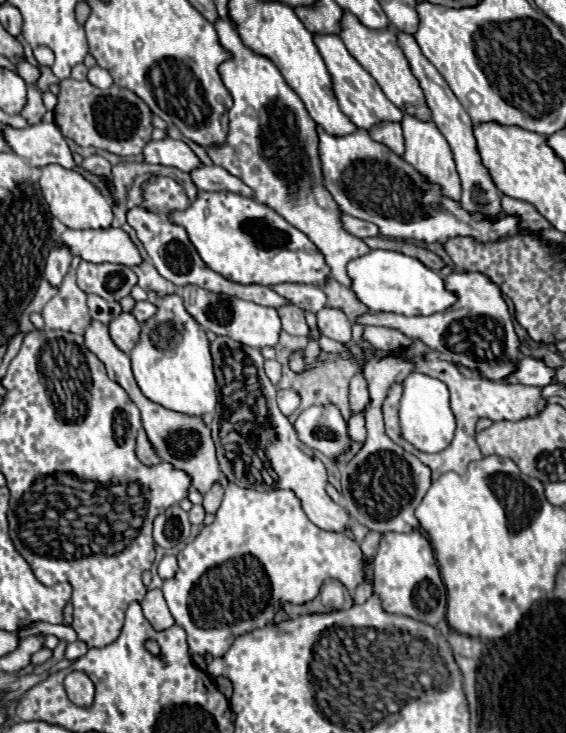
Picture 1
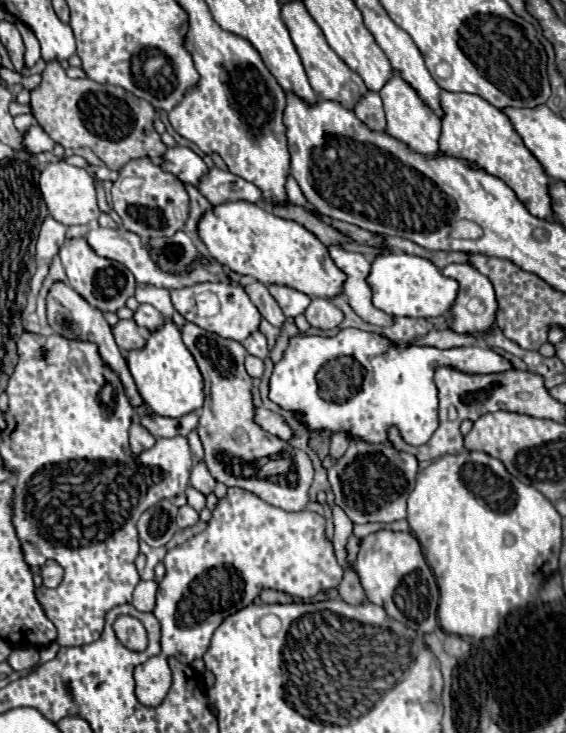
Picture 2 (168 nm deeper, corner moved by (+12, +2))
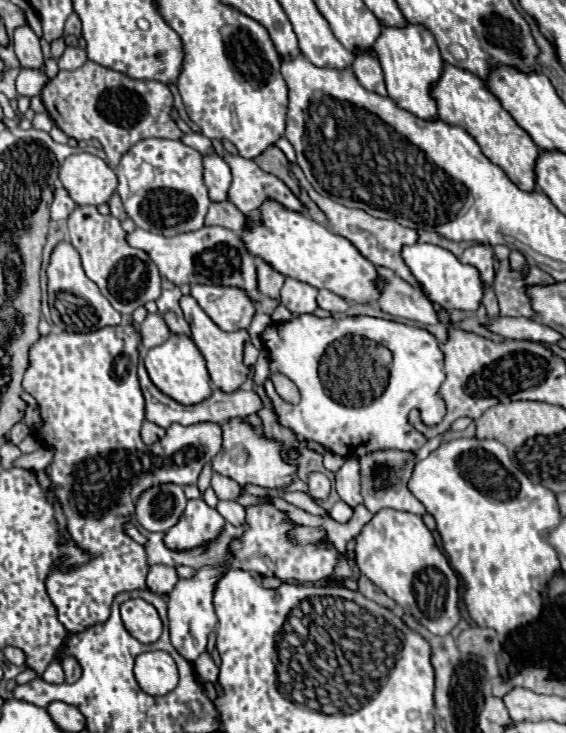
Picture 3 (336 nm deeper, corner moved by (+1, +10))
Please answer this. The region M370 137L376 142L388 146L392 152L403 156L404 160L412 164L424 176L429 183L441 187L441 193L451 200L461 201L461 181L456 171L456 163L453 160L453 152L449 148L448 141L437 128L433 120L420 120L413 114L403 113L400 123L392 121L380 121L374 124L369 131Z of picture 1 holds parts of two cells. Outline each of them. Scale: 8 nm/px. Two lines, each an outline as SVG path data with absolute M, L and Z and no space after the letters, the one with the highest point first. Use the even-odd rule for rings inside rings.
M403 113L399 124L401 124L403 130L405 143L404 160L412 164L413 168L416 168L429 183L434 183L441 187L443 195L448 196L451 200L461 201L461 181L456 171L453 152L449 148L448 141L433 120L420 120L413 114Z
M380 121L374 124L369 131L370 137L376 142L388 146L399 156L404 155L405 143L401 124L392 121Z

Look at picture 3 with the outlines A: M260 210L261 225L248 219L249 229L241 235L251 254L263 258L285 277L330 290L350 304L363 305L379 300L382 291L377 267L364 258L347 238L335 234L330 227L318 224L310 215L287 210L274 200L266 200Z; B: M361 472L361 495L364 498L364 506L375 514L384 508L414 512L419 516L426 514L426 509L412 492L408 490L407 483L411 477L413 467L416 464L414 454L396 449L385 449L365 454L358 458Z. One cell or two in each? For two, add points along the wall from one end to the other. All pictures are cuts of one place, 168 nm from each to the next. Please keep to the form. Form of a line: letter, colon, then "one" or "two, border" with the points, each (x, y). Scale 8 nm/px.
A: one
B: one

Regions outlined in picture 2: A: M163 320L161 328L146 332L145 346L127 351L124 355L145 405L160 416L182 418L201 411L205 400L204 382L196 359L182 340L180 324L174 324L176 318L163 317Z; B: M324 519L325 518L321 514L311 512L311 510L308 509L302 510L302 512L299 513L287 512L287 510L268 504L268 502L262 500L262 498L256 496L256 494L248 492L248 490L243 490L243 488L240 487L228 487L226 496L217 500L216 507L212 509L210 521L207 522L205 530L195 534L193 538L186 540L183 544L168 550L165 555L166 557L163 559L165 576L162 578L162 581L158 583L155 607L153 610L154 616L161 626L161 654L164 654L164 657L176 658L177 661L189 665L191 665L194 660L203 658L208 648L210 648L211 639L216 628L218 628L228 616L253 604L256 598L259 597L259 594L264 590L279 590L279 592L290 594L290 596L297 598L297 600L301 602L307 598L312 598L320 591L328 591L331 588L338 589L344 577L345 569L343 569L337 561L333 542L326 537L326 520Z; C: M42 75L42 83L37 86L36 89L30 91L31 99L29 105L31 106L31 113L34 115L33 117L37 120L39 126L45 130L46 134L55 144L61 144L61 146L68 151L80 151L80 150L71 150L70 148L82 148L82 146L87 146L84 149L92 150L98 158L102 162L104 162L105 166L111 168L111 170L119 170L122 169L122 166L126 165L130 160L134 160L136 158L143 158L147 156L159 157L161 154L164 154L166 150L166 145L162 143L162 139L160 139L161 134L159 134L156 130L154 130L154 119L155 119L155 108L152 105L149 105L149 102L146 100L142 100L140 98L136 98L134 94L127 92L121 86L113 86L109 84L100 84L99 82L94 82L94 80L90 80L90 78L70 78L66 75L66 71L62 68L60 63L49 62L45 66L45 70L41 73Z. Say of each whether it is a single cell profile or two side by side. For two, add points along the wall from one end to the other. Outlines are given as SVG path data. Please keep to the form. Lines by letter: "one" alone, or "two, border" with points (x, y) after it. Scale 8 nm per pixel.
A: one
B: one
C: one

